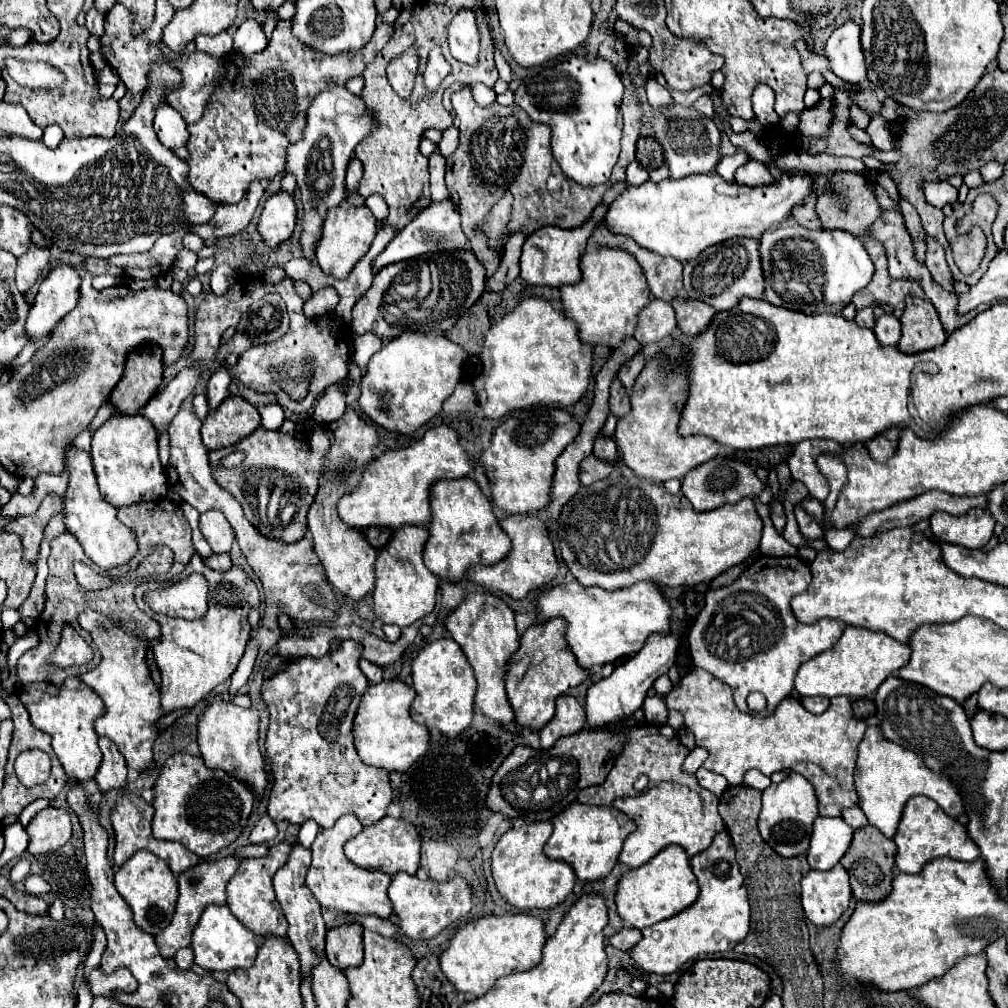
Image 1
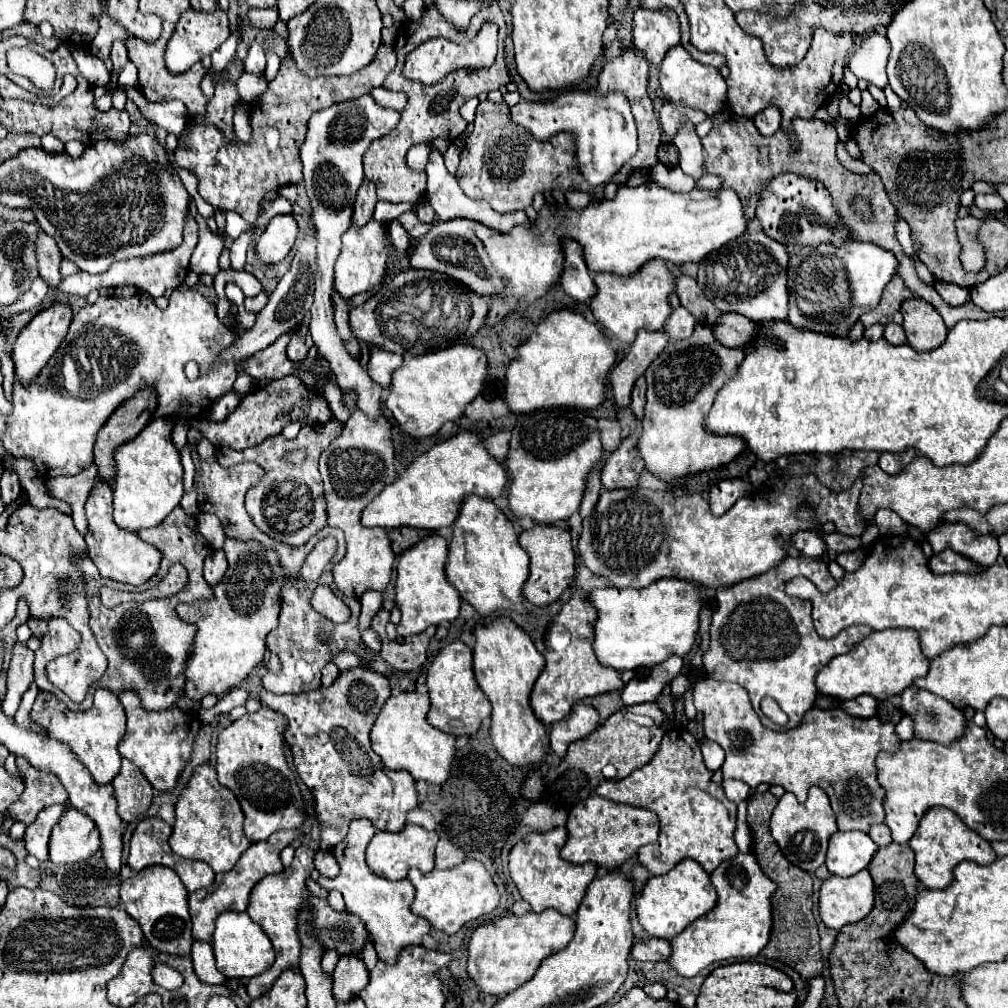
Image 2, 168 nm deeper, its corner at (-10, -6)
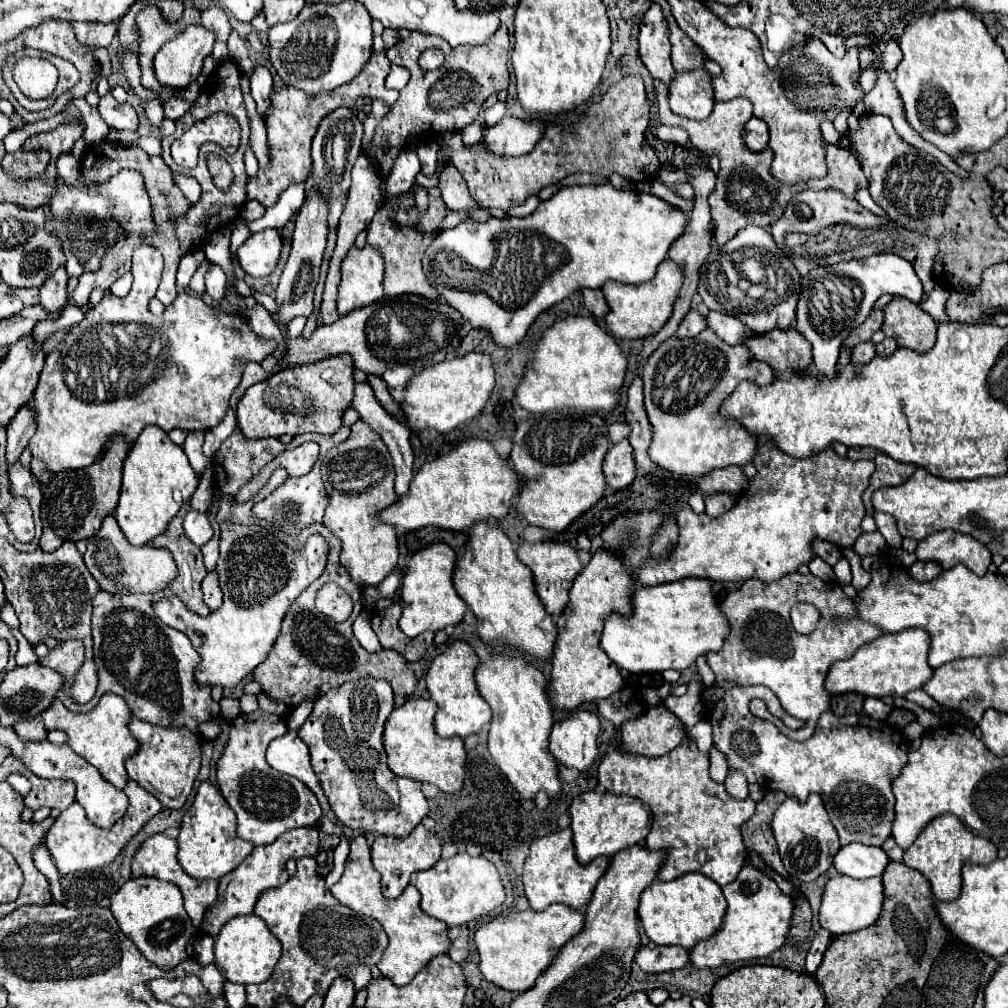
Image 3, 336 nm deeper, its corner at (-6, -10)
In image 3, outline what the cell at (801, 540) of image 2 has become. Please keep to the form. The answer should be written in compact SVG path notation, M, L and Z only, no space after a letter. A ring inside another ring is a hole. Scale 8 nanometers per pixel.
M813 540L813 554L823 558L827 564L835 564L841 558L841 552L835 544L827 542L827 540Z

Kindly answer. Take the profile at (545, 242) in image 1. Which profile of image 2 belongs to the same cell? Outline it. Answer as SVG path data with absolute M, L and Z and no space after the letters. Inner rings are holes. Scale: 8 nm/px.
M565 240L563 254L565 254L565 272L559 280L559 284L577 302L589 302L597 294L597 286L593 282L591 272L587 270L587 266L583 262L581 246L573 240Z

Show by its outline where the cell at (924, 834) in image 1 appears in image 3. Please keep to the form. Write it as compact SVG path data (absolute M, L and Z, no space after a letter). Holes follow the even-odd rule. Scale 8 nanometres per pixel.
M943 814L933 818L917 836L917 840L905 850L903 862L915 870L919 870L927 882L931 884L933 896L937 900L955 900L961 892L961 866L967 862L987 864L997 858L997 846L971 830L967 830L957 816Z

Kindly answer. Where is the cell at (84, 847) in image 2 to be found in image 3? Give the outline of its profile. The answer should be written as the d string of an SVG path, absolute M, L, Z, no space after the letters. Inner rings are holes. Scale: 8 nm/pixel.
M129 780L127 786L123 788L123 792L129 798L129 808L125 812L125 816L111 828L111 830L101 830L95 828L93 824L87 824L87 818L81 818L81 806L77 802L73 802L51 826L51 830L45 836L45 844L53 856L53 862L59 870L59 874L71 874L77 870L91 870L103 864L109 864L115 860L115 856L121 852L121 848L129 842L131 836L137 834L137 830L161 810L161 804L157 802L157 798L153 794L149 794L147 790L143 790L135 780Z

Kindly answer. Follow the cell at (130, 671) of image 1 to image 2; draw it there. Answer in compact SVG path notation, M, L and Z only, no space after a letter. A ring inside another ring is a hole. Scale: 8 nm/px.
M131 692L119 694L119 700L127 712L127 734L119 744L119 754L139 766L139 770L145 774L145 778L155 790L173 790L177 778L191 760L195 736L201 728L201 722L189 718L177 706L171 706L163 712L143 710L143 706L139 706L139 698L135 698L135 694Z

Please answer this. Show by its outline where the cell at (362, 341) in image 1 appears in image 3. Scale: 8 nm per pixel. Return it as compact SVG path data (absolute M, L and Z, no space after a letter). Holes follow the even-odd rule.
M387 366L387 370L383 372L383 380L389 388L405 388L411 376L413 370L409 366Z

